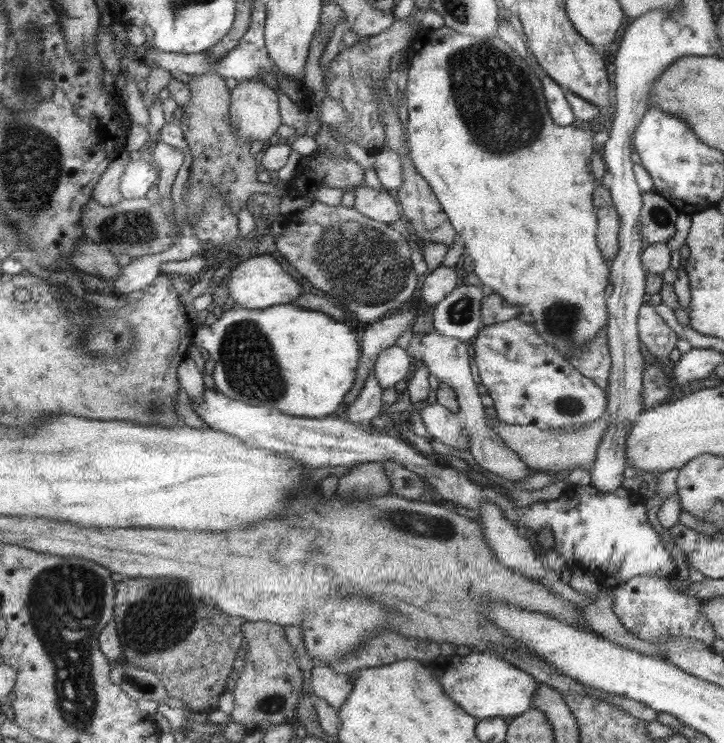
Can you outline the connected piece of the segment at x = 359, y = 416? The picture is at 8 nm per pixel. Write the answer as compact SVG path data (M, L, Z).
M374 368L366 377L364 386L356 400L349 404L346 409L346 420L351 423L370 422L376 418L383 408L384 402L382 401L382 393L384 392L383 386L377 379Z

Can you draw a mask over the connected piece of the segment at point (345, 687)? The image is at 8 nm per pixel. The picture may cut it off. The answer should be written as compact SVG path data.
M314 665L311 669L311 685L314 690L311 696L314 698L323 698L331 706L336 708L337 712L342 706L342 703L345 703L349 692L351 691L351 680L349 678L351 674L337 674L330 668L328 665Z

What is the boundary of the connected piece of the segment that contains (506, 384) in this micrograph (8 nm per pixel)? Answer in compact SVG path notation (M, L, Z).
M519 318L501 323L484 325L476 335L474 342L474 364L478 368L480 382L486 386L493 398L492 411L498 419L509 425L536 425L547 431L571 431L574 427L598 420L608 410L608 396L595 381L578 372L566 356L550 346L539 335L534 324Z

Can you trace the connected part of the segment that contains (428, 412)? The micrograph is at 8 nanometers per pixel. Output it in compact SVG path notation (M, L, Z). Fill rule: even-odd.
M438 401L433 404L422 402L418 408L428 434L456 450L469 450L470 440L463 437L458 417Z

